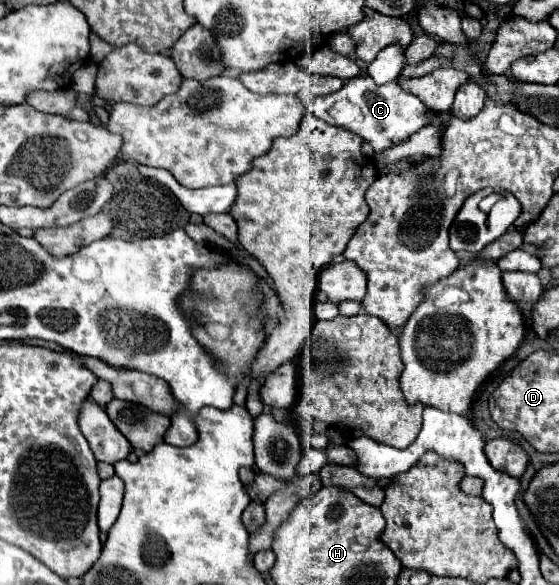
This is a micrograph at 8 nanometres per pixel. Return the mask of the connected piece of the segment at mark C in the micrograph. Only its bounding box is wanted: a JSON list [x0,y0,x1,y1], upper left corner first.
[326,76,434,152]

